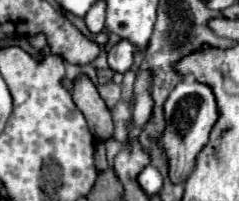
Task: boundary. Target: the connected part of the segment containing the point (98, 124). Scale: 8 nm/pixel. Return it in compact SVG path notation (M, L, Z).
M86 77L76 79L72 97L74 97L76 107L84 113L92 135L98 141L112 139L112 133L114 133L112 115L110 115L110 109L106 107L106 103L100 99L94 83L90 79L86 79Z

